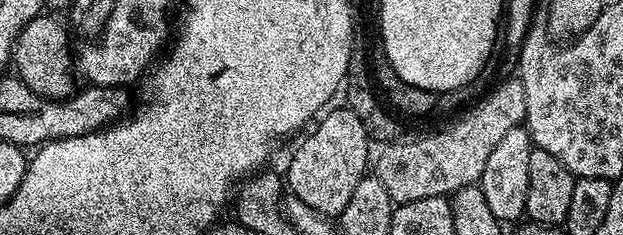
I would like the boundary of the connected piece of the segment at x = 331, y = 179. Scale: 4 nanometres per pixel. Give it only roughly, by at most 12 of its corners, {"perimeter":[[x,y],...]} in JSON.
{"perimeter":[[341,106],[297,146],[286,188],[336,218],[369,171],[362,118]]}

